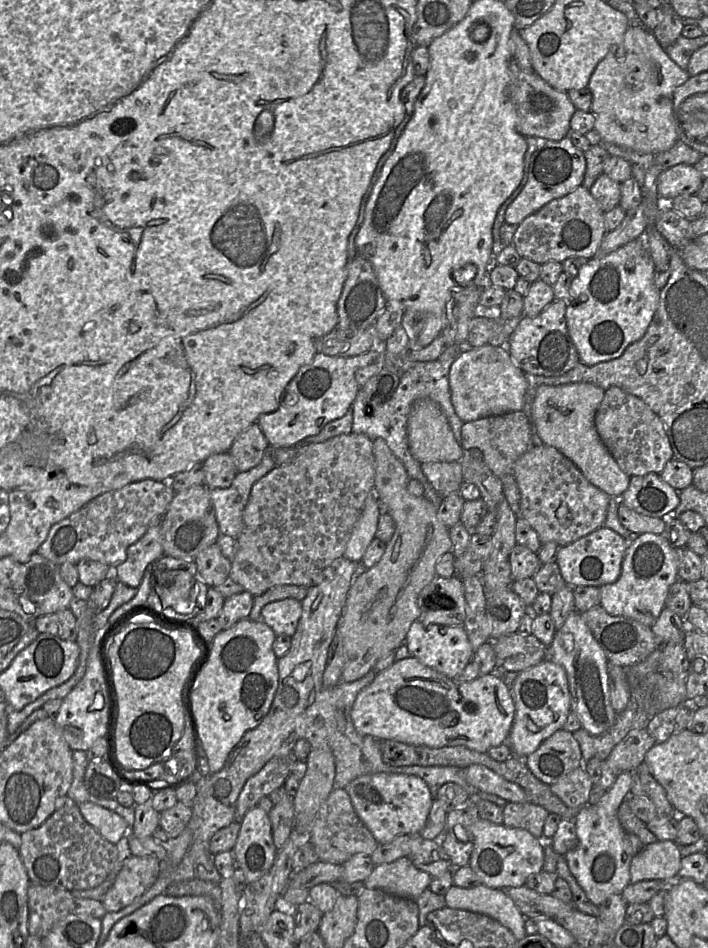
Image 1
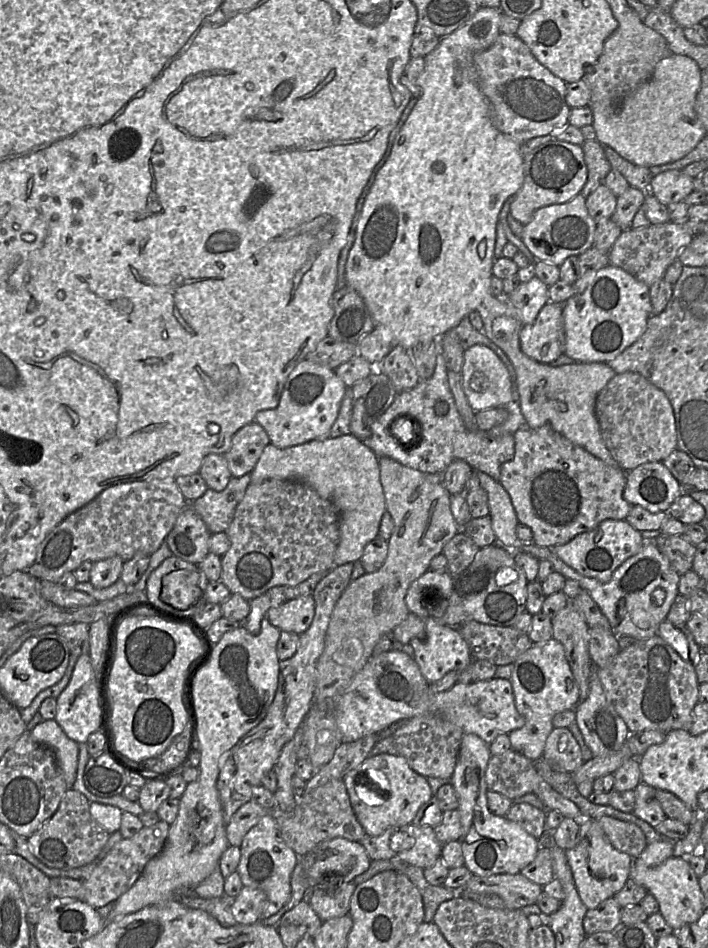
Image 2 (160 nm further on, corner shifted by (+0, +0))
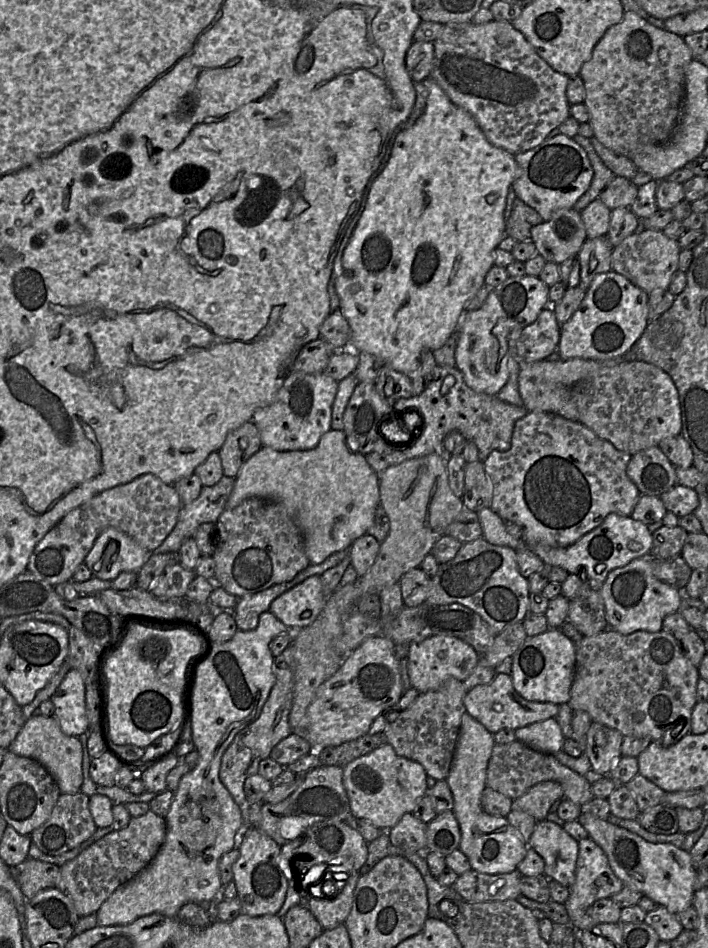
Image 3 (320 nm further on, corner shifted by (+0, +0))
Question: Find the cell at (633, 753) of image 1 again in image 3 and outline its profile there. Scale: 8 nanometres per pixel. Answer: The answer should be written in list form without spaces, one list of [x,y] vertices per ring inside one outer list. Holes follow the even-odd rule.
[[[544,781],[513,800],[513,809],[524,811],[533,816],[536,821],[542,821],[546,819],[551,805],[558,799],[565,799],[561,784],[555,781]]]

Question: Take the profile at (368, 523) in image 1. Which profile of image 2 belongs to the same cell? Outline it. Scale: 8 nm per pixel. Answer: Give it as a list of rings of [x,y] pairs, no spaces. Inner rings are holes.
[[[351,434],[312,440],[288,448],[277,448],[269,443],[250,472],[250,483],[269,479],[300,481],[330,501],[339,514],[340,537],[334,554],[334,566],[338,566],[359,561],[365,546],[378,535],[386,511],[378,459],[371,449]]]

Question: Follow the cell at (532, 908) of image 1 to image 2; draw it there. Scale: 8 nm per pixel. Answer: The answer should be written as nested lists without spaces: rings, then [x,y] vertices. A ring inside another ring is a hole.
[[[521,873],[496,874],[487,877],[473,875],[461,890],[462,893],[497,895],[509,909],[521,909],[536,904],[543,886],[540,886]]]

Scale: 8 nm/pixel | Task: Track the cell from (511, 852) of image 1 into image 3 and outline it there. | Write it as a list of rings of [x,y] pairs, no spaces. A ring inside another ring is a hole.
[[[465,712],[446,778],[454,799],[453,812],[461,831],[459,849],[467,856],[471,870],[490,875],[518,870],[518,865],[525,858],[528,850],[528,843],[524,842],[506,817],[490,815],[482,807],[481,799],[487,787],[487,768],[494,745],[494,734]]]

